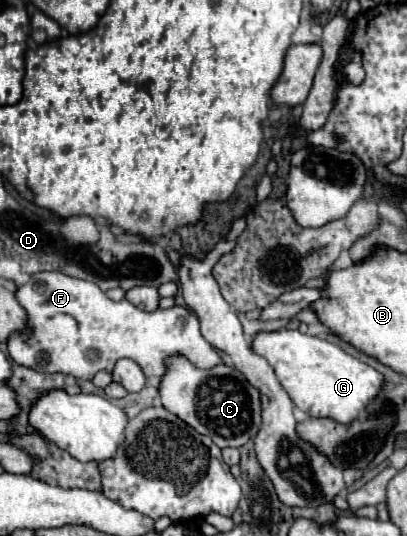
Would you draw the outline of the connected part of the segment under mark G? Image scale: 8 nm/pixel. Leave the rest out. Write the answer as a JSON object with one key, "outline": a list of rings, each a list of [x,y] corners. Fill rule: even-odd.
{"outline":[[[297,329],[259,331],[253,337],[251,349],[269,361],[291,401],[311,417],[331,417],[339,423],[351,423],[379,393],[383,381],[381,373],[347,355],[335,343],[305,335]]]}

